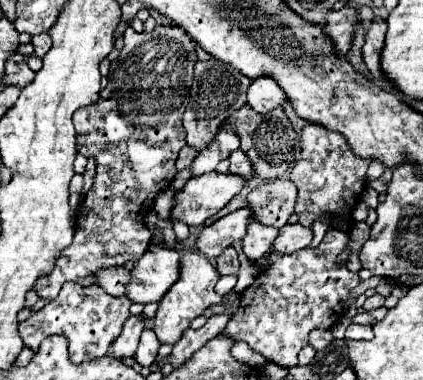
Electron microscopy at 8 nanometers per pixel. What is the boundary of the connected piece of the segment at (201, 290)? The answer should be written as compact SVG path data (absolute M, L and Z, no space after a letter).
M186 252L182 256L180 268L182 268L182 272L180 272L178 284L174 284L174 288L170 288L170 292L160 300L158 312L156 312L156 318L154 318L154 332L156 332L156 336L162 344L176 344L182 338L182 332L190 326L190 322L196 316L200 316L206 308L210 308L214 304L222 304L224 299L228 301L240 300L240 295L234 291L224 297L214 292L214 284L218 282L220 274L206 260L206 256L202 256L200 252Z

